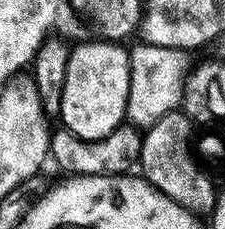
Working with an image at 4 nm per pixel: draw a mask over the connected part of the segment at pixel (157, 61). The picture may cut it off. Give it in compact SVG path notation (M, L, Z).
M137 42L129 53L129 93L127 94L126 117L138 129L148 130L155 122L162 120L169 112L178 107L177 104L187 92L187 77L183 75L183 66L191 66L188 51L167 46L155 46Z

